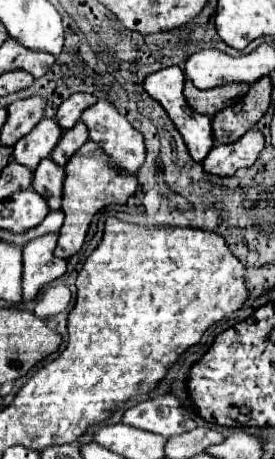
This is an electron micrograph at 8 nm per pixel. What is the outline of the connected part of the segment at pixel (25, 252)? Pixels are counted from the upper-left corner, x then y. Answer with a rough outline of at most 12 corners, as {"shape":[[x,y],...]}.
{"shape":[[58,236],[22,248],[22,302],[66,272]]}

